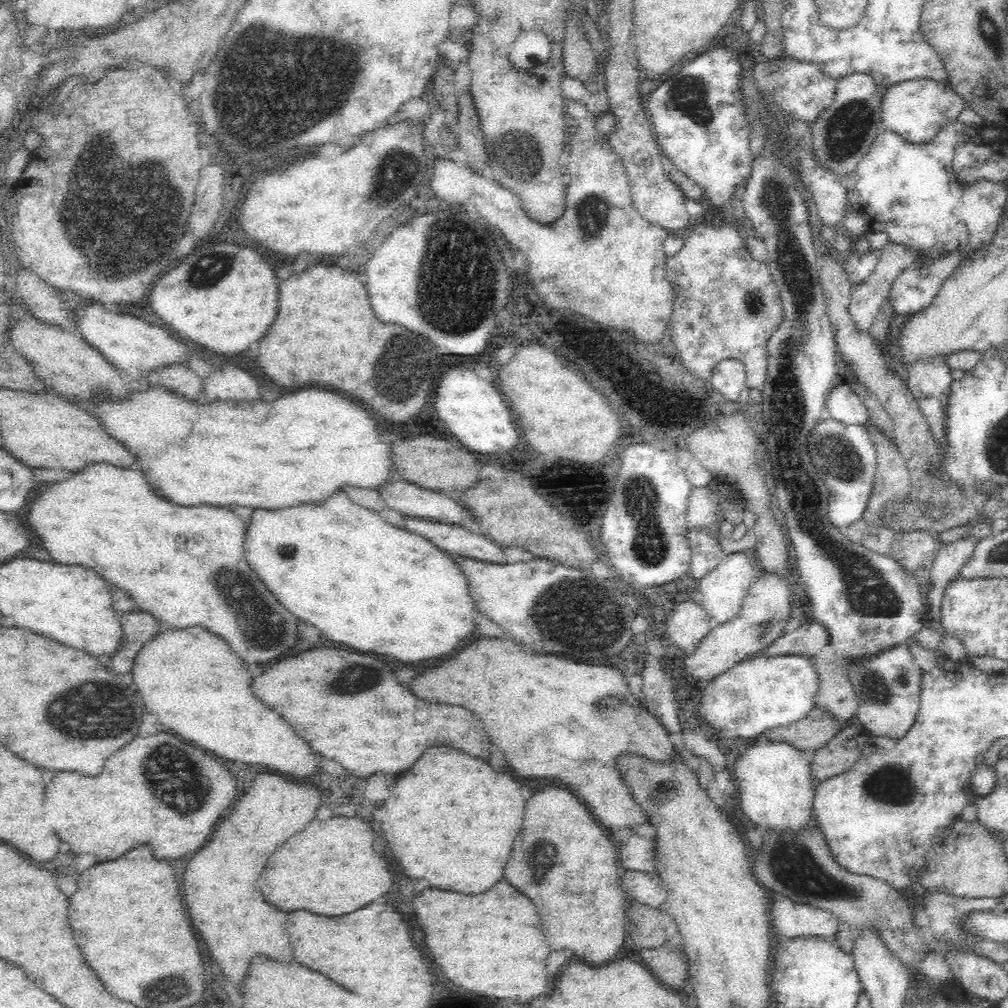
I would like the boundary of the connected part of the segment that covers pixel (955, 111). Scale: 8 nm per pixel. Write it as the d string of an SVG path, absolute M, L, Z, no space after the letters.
M928 79L902 80L884 87L880 92L880 120L883 128L890 129L906 140L922 141L934 136L942 124L957 118L966 106L966 100L954 91L944 90Z

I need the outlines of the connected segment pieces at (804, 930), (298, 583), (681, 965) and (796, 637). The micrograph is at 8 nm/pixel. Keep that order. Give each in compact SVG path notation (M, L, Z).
M776 895L770 899L768 916L773 932L786 937L804 935L832 939L840 921L828 909L792 900L788 896L778 900Z
M345 491L288 508L252 508L254 512L249 513L244 526L244 562L292 616L316 626L324 638L362 652L392 652L402 662L420 662L446 656L464 636L474 632L471 613L475 608L448 553L419 534L391 525L380 513L348 500Z
M666 940L656 948L642 948L642 960L648 965L651 973L668 986L680 988L689 978L689 964L682 945L675 946Z
M809 619L793 632L784 632L762 652L798 652L803 655L815 655L820 652L821 648L828 646L828 644L830 644L830 633L828 632L826 625L823 622Z

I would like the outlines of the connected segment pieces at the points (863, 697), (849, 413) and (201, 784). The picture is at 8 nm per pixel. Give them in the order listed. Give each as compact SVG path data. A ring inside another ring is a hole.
M906 645L896 646L883 652L882 655L875 656L875 659L868 659L866 663L856 663L845 667L857 696L855 722L861 724L871 735L887 737L895 742L906 738L916 722L922 690L922 671L914 662L908 647Z
M834 382L832 388L826 392L825 404L822 410L824 415L846 424L863 424L866 422L867 411L862 405L859 394L850 388L850 384Z
M158 732L154 736L144 736L144 738L134 736L128 744L124 744L124 748L114 752L104 762L102 772L96 776L82 776L78 772L56 772L52 782L46 786L44 818L52 820L54 832L62 842L70 846L72 854L100 856L96 858L96 862L116 860L124 852L128 852L128 848L146 842L152 846L156 858L170 858L170 856L178 858L182 854L198 850L206 842L214 824L226 812L234 796L236 796L234 780L222 768L220 758L204 754L200 748L188 744L184 738ZM176 792L180 792L180 808L174 806L172 794Z

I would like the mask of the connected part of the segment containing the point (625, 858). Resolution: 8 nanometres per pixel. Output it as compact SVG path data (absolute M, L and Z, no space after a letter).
M633 834L626 844L616 844L618 846L618 860L622 866L620 868L653 872L655 870L655 860L652 848L652 840L644 836Z

